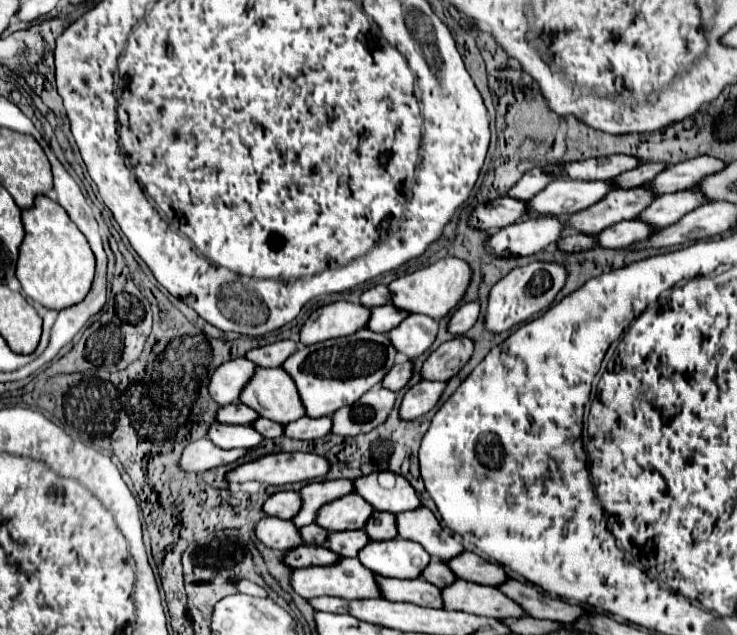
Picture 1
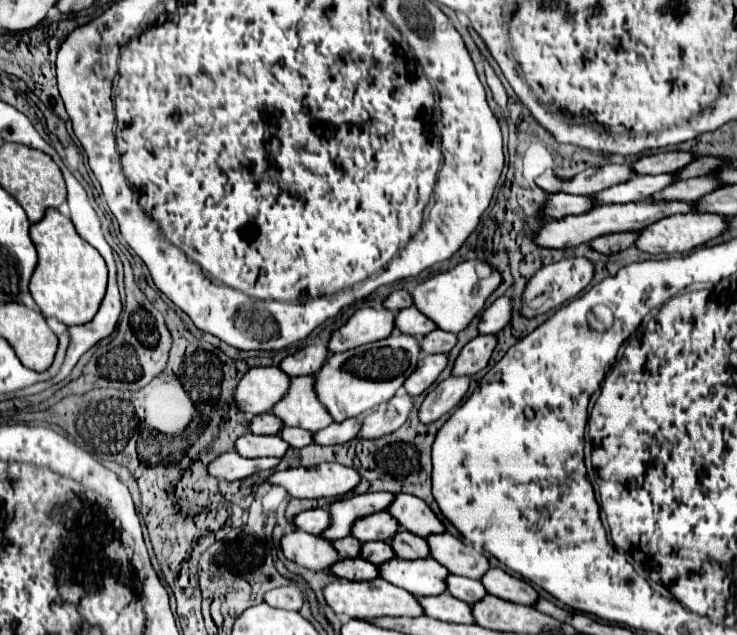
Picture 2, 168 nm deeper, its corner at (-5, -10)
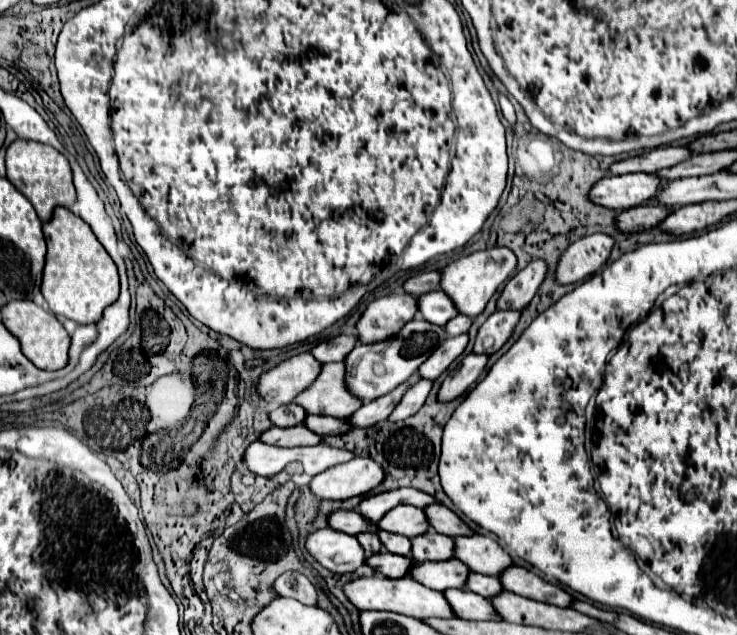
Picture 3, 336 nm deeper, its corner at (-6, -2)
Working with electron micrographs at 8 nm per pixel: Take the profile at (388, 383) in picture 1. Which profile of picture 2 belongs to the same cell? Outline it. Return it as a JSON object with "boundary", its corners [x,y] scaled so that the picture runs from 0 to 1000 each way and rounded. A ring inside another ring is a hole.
{"boundary":[[[608,556],[575,559],[573,572],[567,572],[567,584],[562,584],[562,591],[556,591],[556,597],[551,597],[548,613],[562,625],[575,619],[592,600],[592,594],[602,584],[605,575],[608,575]]]}

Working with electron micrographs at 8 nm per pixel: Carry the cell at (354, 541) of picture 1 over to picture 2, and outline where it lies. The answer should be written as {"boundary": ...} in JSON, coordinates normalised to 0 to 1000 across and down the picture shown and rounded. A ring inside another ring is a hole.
{"boundary":[[[507,852],[507,855],[494,855],[491,858],[491,880],[502,883],[502,887],[518,890],[518,887],[535,880],[535,877],[537,877],[537,871],[529,861],[529,855],[524,855],[524,852]]]}

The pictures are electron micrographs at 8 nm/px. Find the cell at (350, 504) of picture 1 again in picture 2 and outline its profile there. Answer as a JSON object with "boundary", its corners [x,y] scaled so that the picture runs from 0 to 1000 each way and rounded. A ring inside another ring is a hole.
{"boundary":[[[526,808],[502,811],[502,817],[488,817],[480,827],[480,846],[491,855],[497,852],[529,852],[543,836],[543,824]]]}

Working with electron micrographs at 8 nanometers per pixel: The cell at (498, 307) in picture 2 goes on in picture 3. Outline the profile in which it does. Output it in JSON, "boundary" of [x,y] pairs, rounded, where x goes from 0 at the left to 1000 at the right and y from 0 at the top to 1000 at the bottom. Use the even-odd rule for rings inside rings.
{"boundary":[[[734,408],[720,411],[710,427],[704,427],[699,436],[693,436],[688,443],[688,449],[682,452],[677,471],[674,471],[674,487],[677,490],[707,490],[712,480],[718,480],[718,474],[723,471],[729,452],[734,449],[737,436],[739,436],[742,417]]]}

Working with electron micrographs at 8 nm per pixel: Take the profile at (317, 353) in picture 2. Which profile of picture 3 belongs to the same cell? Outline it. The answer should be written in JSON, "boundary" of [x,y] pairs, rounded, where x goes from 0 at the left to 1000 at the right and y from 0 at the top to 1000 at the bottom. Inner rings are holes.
{"boundary":[[[457,528],[449,531],[438,540],[430,540],[422,550],[422,559],[427,559],[427,565],[433,572],[446,572],[446,569],[465,569],[471,562],[471,556],[484,543],[484,531],[482,528]]]}

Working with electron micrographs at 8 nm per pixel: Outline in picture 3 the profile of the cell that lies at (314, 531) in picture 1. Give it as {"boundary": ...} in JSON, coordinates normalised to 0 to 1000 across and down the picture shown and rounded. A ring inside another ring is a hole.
{"boundary":[[[495,836],[493,843],[484,843],[482,849],[487,849],[487,858],[493,861],[493,868],[498,868],[498,877],[520,865],[520,858],[514,855],[514,846],[512,846],[509,839],[501,839],[501,836]]]}

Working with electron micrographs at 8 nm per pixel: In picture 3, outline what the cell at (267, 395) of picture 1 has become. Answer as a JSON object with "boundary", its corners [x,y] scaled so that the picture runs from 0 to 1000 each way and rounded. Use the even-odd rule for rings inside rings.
{"boundary":[[[441,572],[427,603],[408,616],[400,625],[400,635],[411,638],[411,644],[419,654],[449,654],[468,660],[493,635],[468,613],[465,587],[468,587],[465,572]]]}

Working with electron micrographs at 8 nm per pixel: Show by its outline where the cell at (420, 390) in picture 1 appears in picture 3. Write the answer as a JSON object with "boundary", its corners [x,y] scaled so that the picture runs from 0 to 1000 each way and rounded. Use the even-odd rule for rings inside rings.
{"boundary":[[[639,556],[634,562],[628,562],[620,584],[598,603],[596,631],[615,631],[623,622],[628,622],[650,597],[653,584],[658,581],[658,572],[661,572],[661,559]]]}

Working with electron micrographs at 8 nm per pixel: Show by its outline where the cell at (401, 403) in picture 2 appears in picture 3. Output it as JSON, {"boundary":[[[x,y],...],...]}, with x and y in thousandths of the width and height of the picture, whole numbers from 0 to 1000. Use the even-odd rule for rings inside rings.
{"boundary":[[[566,597],[555,613],[552,613],[552,622],[547,622],[544,635],[536,641],[536,647],[525,657],[528,663],[547,663],[558,654],[563,654],[571,638],[577,635],[582,616],[588,609],[588,600],[577,600],[577,597]]]}

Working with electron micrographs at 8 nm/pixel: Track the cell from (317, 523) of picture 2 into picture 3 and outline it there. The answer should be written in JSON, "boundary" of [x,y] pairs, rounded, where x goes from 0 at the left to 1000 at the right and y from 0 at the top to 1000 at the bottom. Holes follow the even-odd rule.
{"boundary":[[[455,802],[449,805],[449,811],[444,814],[446,830],[452,830],[455,836],[465,836],[474,843],[484,843],[493,836],[514,836],[512,827],[503,827],[501,820],[495,820],[484,805],[468,805],[468,802]]]}

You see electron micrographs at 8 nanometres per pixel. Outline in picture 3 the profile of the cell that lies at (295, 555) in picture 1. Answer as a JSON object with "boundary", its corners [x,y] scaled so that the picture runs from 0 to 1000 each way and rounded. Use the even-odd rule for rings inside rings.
{"boundary":[[[517,868],[517,871],[509,871],[498,880],[498,890],[512,899],[512,902],[520,902],[522,909],[550,909],[555,893],[558,893],[558,880],[552,877],[544,877],[544,874],[531,874],[525,868]]]}

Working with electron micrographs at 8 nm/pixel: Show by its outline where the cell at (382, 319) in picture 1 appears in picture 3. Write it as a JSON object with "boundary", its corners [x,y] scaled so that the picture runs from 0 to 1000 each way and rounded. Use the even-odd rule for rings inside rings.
{"boundary":[[[585,458],[579,465],[571,465],[566,471],[566,483],[577,506],[598,512],[598,515],[601,509],[607,509],[609,502],[620,496],[620,487],[615,483],[612,471],[601,458]]]}

